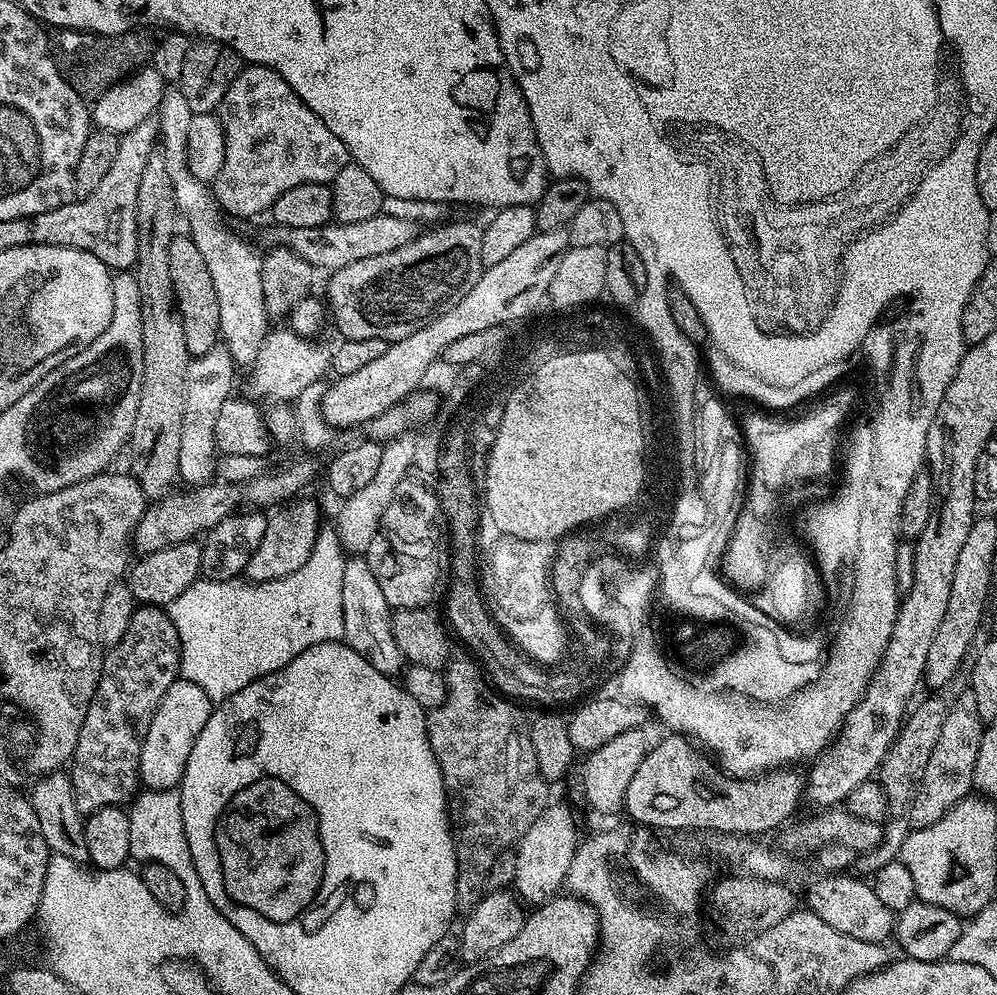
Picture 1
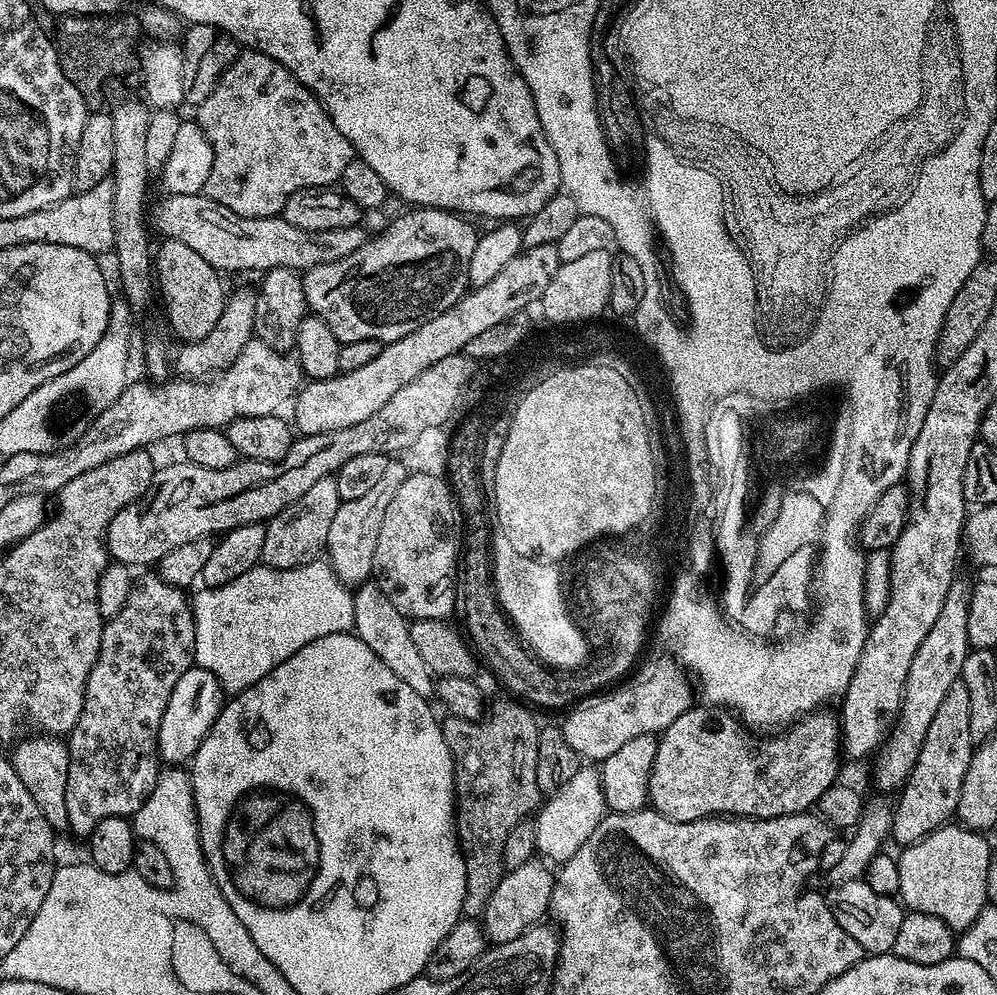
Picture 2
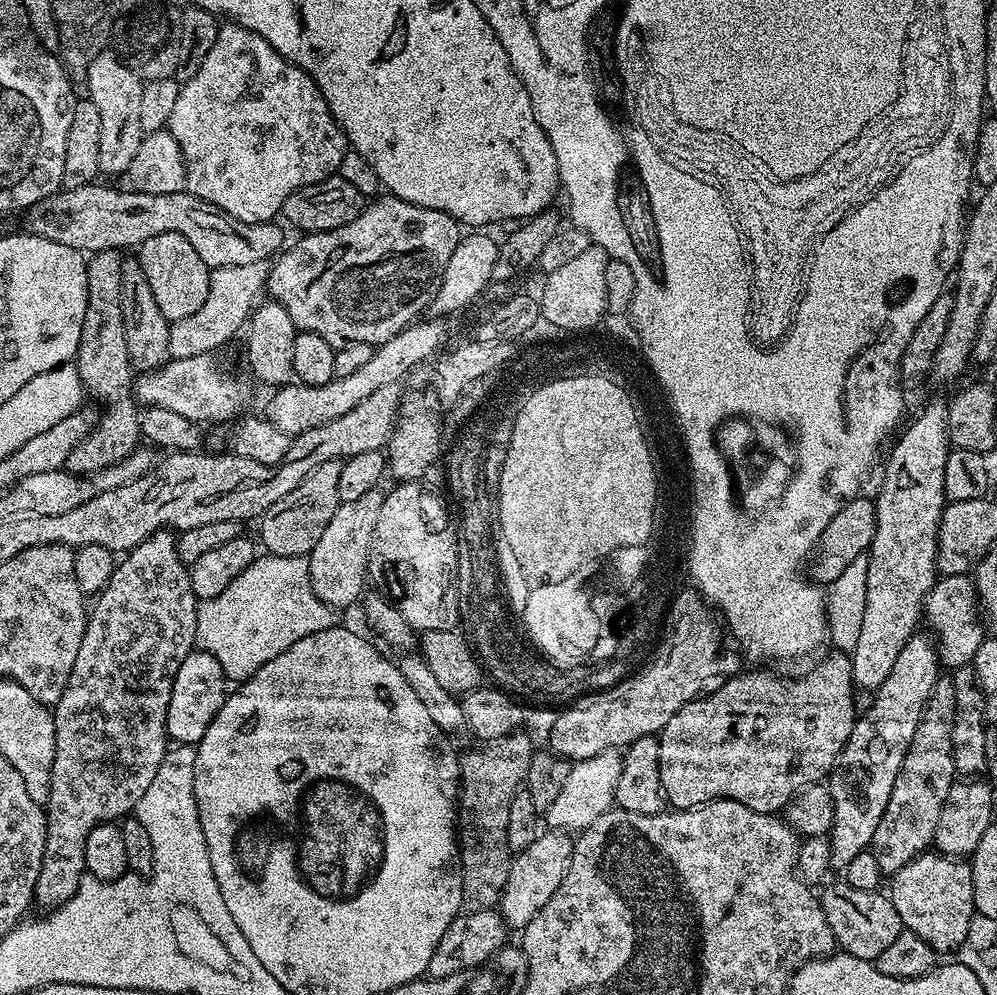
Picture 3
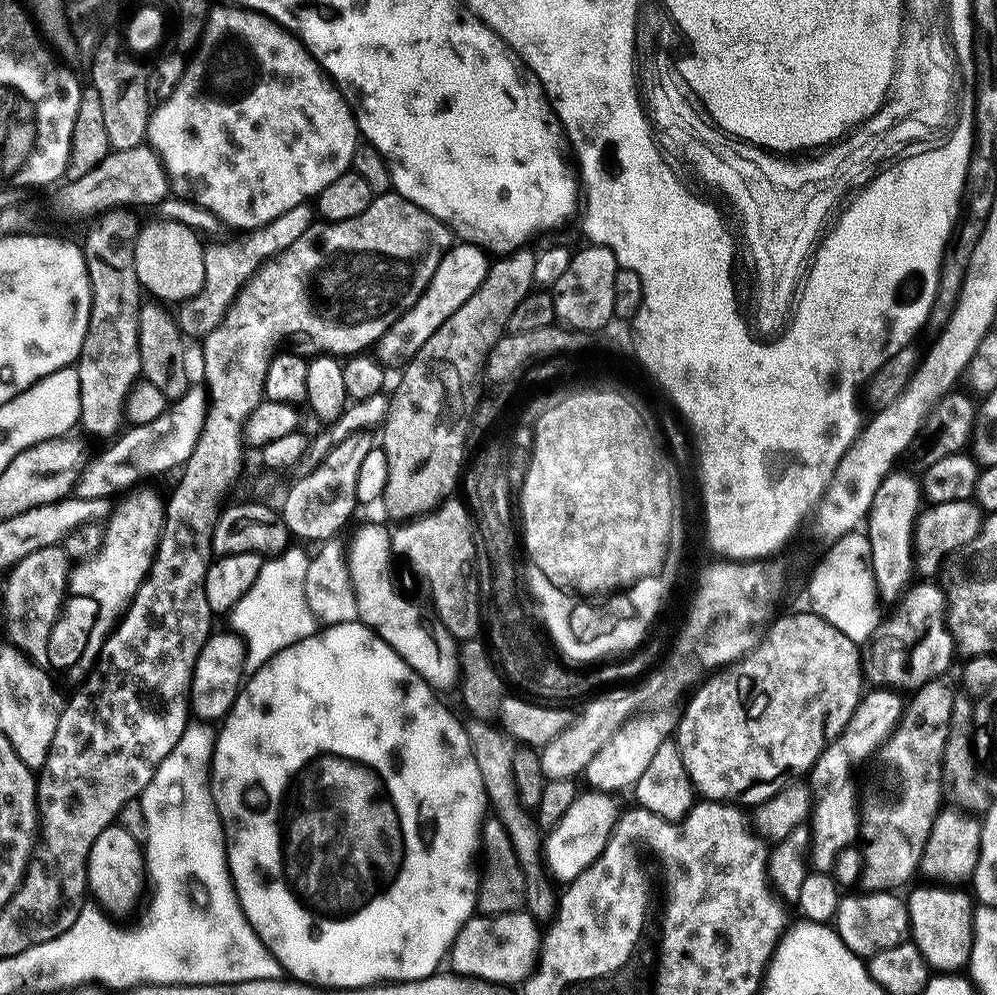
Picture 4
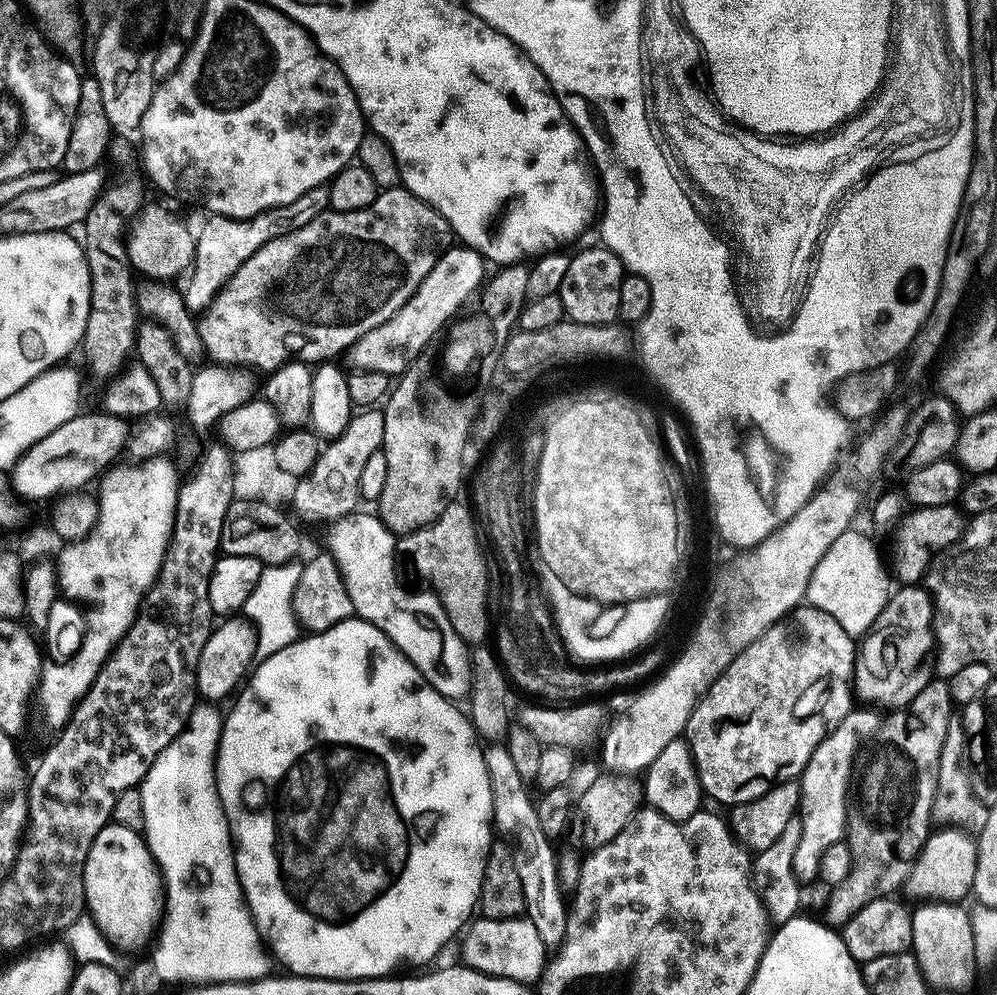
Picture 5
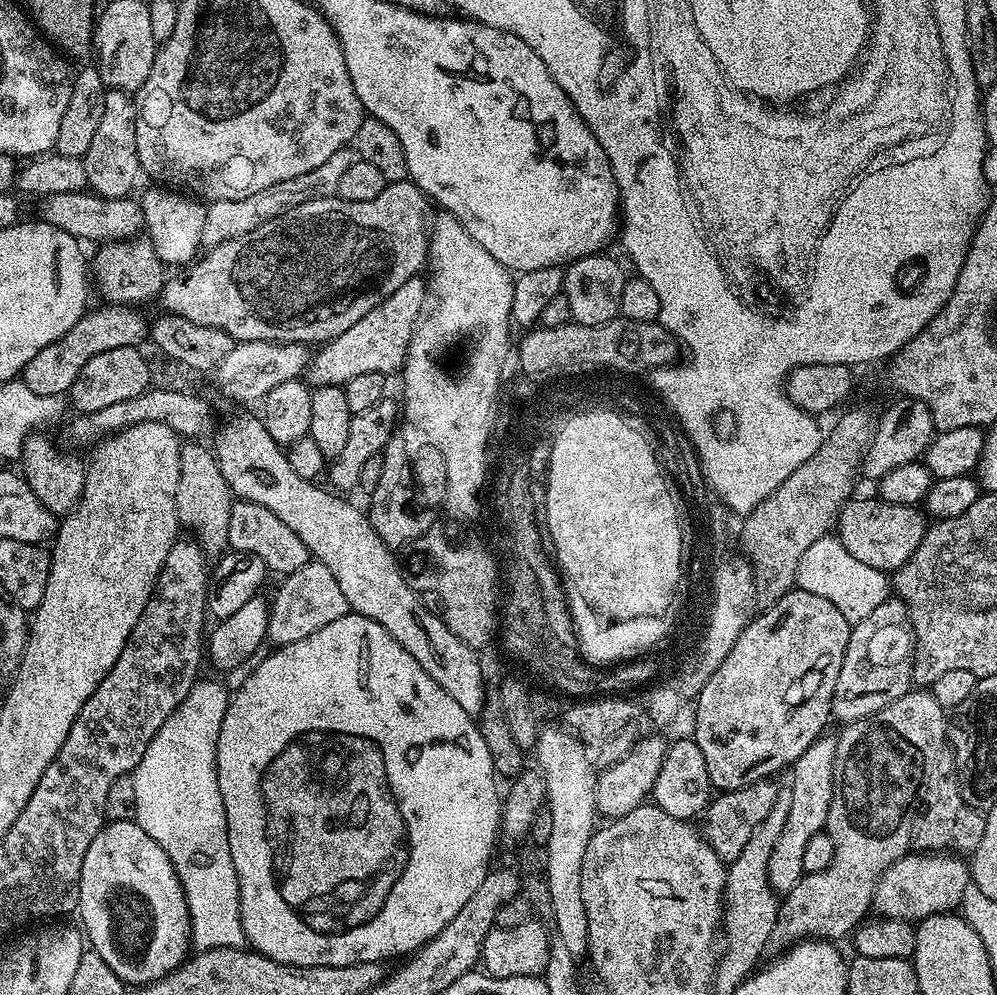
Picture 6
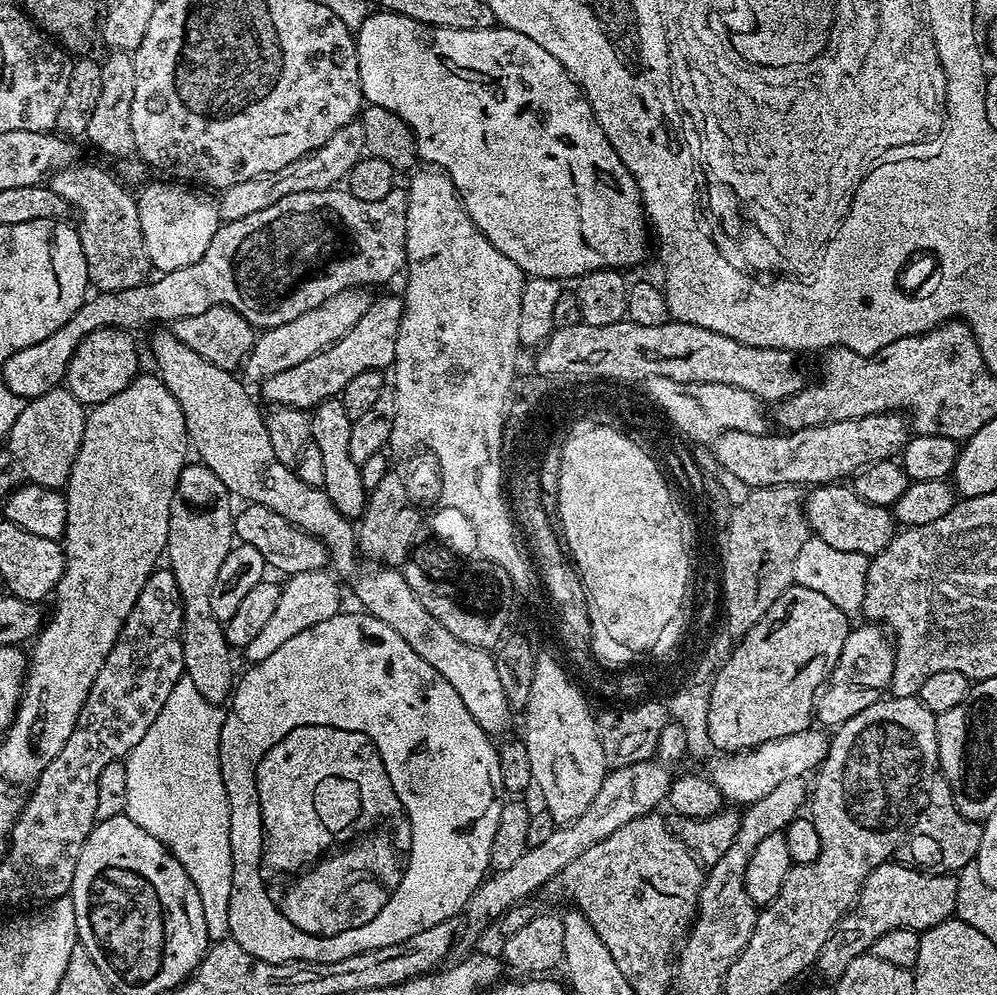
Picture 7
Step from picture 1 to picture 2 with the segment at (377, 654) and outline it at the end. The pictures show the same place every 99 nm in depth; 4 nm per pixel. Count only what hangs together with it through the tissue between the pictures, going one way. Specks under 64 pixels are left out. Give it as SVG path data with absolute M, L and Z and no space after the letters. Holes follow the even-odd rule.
M365 582L355 589L353 604L355 636L366 642L366 646L370 646L370 650L374 650L374 654L378 654L378 658L382 658L382 662L386 662L386 666L390 666L390 670L394 670L394 674L398 674L398 678L402 678L402 682L414 690L414 694L431 697L434 692L434 673L426 666L426 662L422 662L422 654L415 649L414 640L410 638L409 617L403 616L405 613L398 607L397 601L384 593L379 583Z

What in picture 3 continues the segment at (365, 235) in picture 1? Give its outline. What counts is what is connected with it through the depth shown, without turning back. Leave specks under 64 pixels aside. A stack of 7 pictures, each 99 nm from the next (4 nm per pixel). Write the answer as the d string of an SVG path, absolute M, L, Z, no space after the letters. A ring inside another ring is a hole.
M94 182L83 184L82 187L66 188L52 196L41 197L32 208L35 218L30 222L31 233L85 254L124 250L126 246L134 248L158 234L178 233L194 246L204 264L212 270L250 268L262 260L271 261L285 247L284 232L279 223L236 223L220 208L186 190L174 194L146 194L139 190L126 192L98 185Z

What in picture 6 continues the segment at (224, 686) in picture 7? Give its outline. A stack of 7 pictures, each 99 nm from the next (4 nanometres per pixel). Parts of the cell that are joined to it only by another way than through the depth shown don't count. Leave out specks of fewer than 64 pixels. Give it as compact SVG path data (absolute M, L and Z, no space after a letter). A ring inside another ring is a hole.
M188 442L181 447L178 462L178 490L176 491L176 518L189 528L205 557L216 558L229 547L227 531L234 503L232 490L222 476L215 451L204 442Z

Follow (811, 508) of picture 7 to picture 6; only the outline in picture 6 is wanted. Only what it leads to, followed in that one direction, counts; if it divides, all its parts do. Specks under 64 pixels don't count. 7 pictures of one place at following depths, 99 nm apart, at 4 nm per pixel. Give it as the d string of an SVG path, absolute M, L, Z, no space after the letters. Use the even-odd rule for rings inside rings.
M853 498L840 511L838 539L858 562L874 566L874 570L894 574L918 550L925 532L930 527L925 513L910 504L891 504L879 498L859 500Z

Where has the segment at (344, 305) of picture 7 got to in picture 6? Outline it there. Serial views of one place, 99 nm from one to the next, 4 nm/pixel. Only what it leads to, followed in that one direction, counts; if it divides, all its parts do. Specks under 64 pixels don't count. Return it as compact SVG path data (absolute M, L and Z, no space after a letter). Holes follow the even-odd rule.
M274 340L239 341L213 371L212 378L226 397L238 402L258 402L275 386L297 379L309 363L309 349L302 344L282 344Z

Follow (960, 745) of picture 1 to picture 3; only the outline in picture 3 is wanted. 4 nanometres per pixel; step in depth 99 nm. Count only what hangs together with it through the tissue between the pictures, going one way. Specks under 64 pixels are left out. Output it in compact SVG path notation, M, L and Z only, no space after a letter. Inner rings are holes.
M944 674L937 682L931 699L928 700L924 719L920 721L912 744L908 748L898 782L894 784L894 794L890 796L890 806L886 808L886 814L880 819L880 825L870 841L871 847L880 857L881 873L895 874L914 857L933 847L942 810L958 776L952 743L952 727L956 716L956 684L948 674Z

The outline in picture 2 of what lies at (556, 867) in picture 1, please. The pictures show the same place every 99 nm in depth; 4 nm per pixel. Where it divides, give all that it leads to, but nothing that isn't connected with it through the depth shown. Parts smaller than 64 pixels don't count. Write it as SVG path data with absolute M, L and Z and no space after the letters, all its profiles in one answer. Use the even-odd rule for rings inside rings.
M582 766L555 794L547 797L541 803L534 816L536 825L536 850L545 861L563 862L569 860L594 834L598 822L602 822L606 815L604 791L600 785L600 774L595 767Z

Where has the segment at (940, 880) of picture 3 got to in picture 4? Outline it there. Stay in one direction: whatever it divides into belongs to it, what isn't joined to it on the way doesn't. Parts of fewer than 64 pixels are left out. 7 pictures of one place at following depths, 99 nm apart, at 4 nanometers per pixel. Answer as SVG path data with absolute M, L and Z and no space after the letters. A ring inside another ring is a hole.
M952 886L916 888L906 896L910 936L929 969L956 972L972 958L972 914L974 900L964 892L955 892Z

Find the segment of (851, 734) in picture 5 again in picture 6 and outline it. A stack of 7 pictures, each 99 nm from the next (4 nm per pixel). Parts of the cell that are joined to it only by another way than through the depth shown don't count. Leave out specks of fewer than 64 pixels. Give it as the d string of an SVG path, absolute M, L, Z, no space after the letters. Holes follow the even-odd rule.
M821 735L790 766L792 785L790 785L790 814L786 814L786 826L782 826L782 835L774 846L774 854L770 854L768 877L770 886L777 894L787 894L798 886L805 876L802 866L802 854L806 854L806 845L814 834L825 831L830 810L830 798L834 794L834 766L836 765L835 735Z

